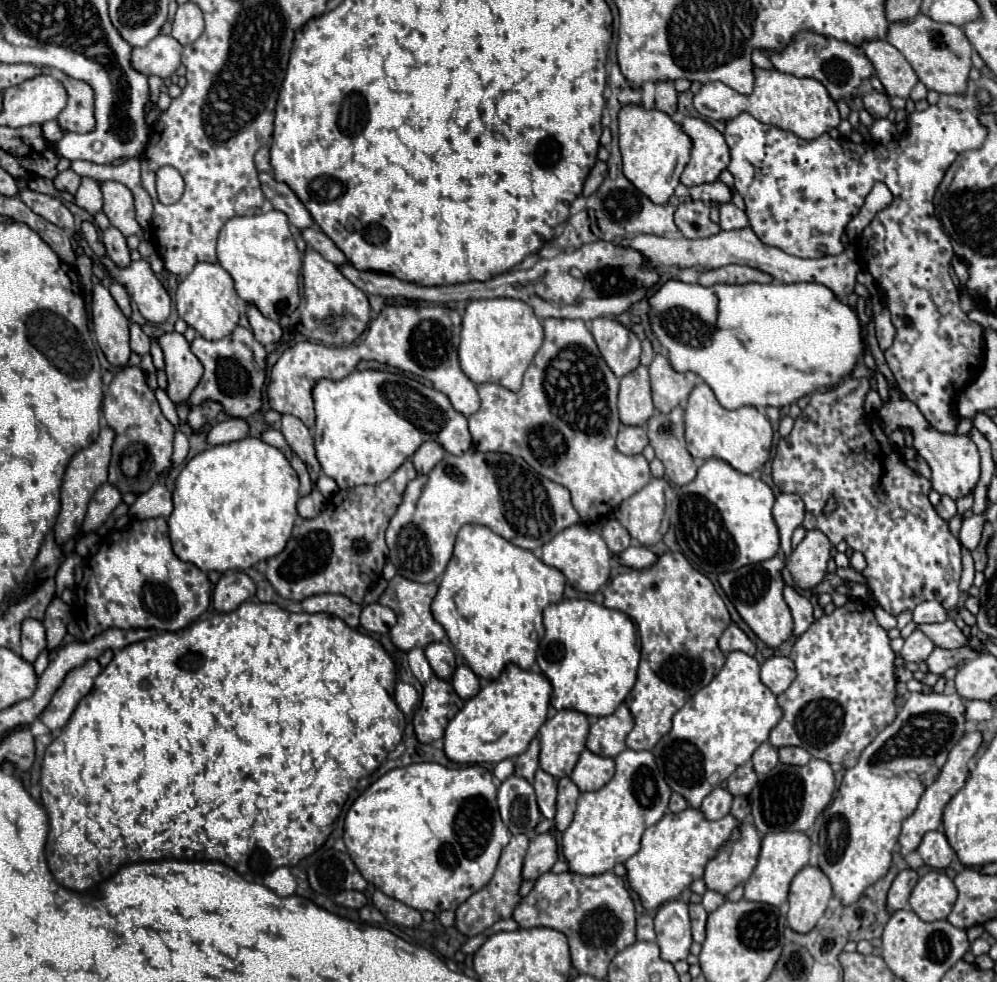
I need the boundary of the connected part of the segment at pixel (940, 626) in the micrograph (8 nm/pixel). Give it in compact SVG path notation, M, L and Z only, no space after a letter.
M945 620L945 622L933 622L933 624L919 624L917 626L921 632L925 632L935 646L945 648L945 650L953 650L959 646L971 646L975 650L981 650L981 642L979 638L967 638L953 620Z

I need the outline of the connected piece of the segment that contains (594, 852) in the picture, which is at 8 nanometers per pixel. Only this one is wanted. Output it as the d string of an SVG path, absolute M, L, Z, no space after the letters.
M625 750L615 758L617 770L611 782L601 790L583 792L571 826L563 832L563 854L569 870L583 876L595 876L613 870L617 862L625 862L639 852L645 828L653 826L667 812L671 788L659 776L655 756L651 752Z

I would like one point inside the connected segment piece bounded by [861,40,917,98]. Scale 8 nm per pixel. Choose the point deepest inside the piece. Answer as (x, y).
(896, 75)

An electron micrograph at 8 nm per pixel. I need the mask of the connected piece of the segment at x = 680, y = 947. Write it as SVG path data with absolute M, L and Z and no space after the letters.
M681 900L665 902L655 914L655 934L663 960L671 964L685 960L691 946L691 922L687 904Z

